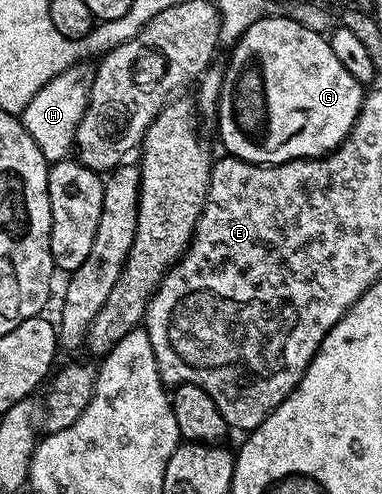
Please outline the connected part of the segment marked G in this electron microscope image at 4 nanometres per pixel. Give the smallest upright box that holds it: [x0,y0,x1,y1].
[217,18,365,166]

